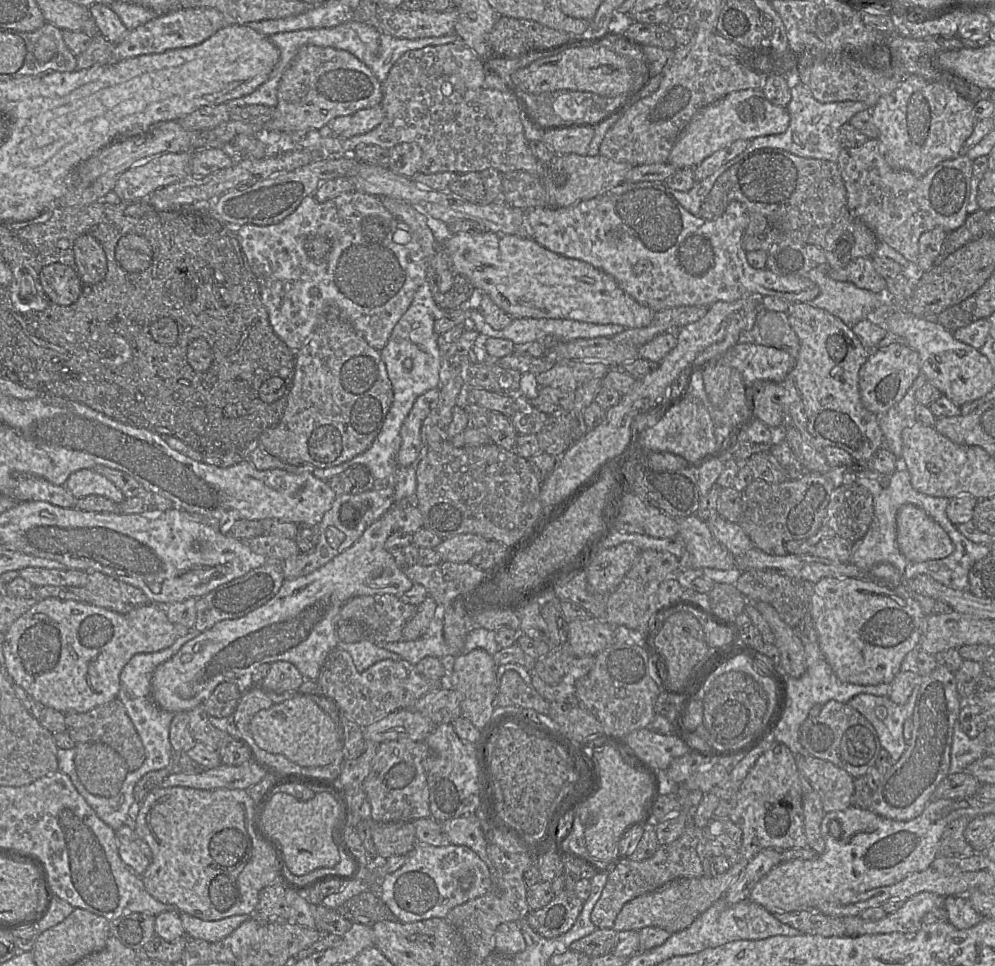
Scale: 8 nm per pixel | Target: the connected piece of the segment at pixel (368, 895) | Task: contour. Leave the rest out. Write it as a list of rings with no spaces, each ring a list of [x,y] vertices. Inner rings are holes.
[[[370,890],[351,897],[336,911],[352,924],[372,926],[380,921],[398,921],[379,895]]]

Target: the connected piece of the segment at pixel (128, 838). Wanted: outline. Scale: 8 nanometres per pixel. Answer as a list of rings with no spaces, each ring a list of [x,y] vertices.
[[[131,822],[116,830],[118,853],[121,860],[138,876],[141,876],[152,861],[149,845],[136,833]]]

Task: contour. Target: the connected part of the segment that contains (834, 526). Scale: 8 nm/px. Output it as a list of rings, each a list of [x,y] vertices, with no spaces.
[[[857,484],[838,485],[832,492],[826,509],[826,515],[818,532],[805,540],[790,540],[785,543],[788,554],[805,555],[811,553],[813,548],[824,538],[839,536],[855,543],[868,531],[874,516],[872,494]]]

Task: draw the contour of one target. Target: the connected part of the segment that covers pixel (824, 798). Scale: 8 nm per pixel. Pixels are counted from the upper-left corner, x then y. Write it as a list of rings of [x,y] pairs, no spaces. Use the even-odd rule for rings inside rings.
[[[811,755],[794,756],[800,776],[818,793],[824,813],[844,811],[851,806],[854,778],[845,770]]]

